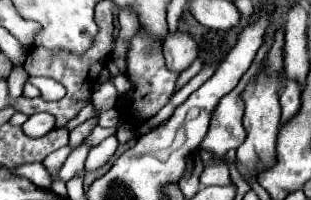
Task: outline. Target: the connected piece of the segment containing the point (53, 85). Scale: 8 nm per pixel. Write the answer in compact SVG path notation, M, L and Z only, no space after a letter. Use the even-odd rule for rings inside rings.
M29 77L29 81L41 91L41 99L59 101L65 97L65 87L51 77Z

